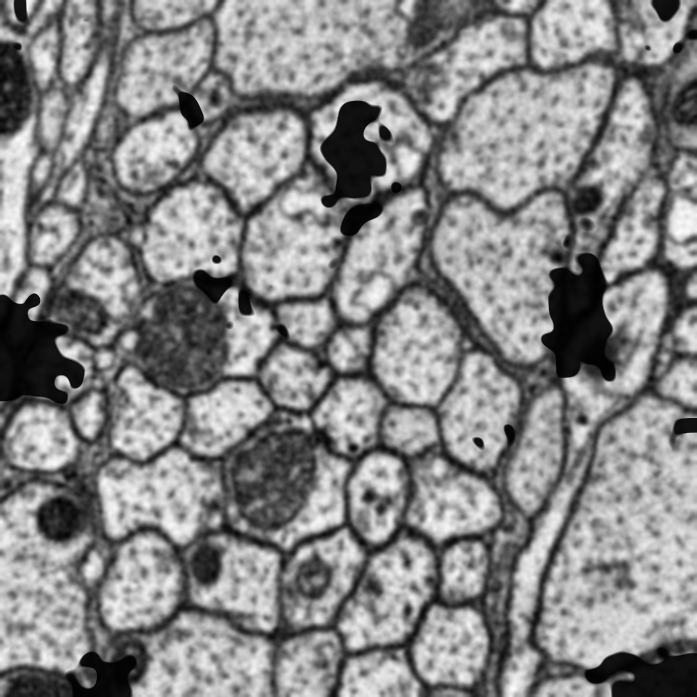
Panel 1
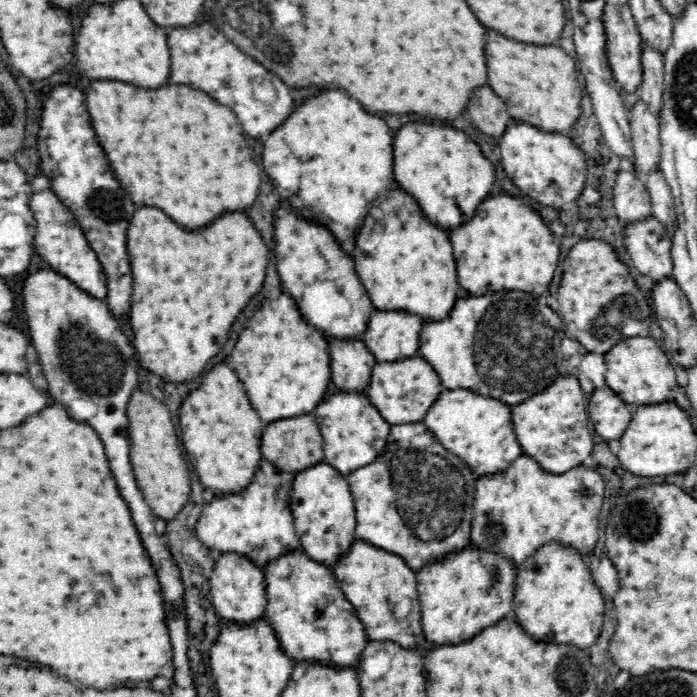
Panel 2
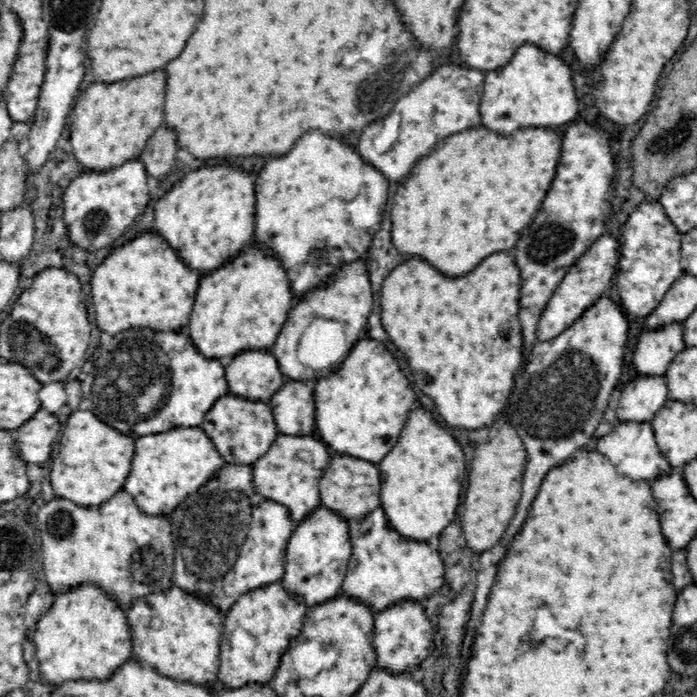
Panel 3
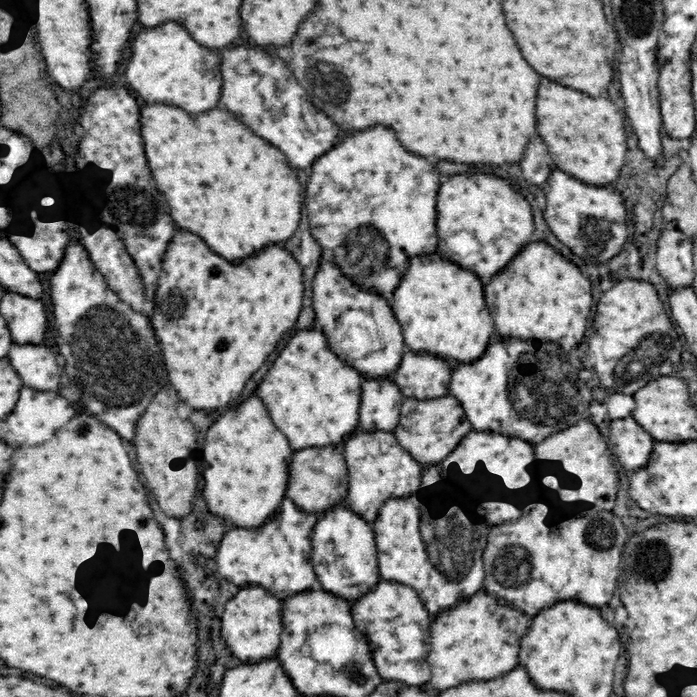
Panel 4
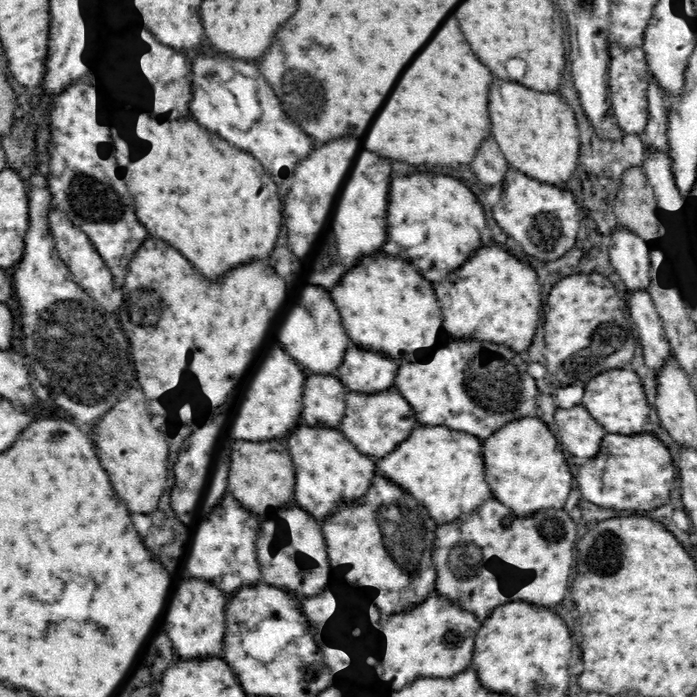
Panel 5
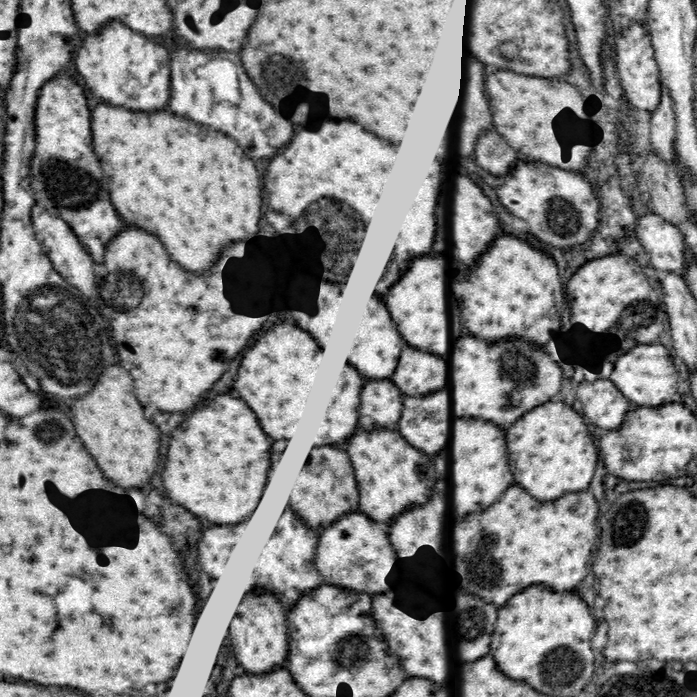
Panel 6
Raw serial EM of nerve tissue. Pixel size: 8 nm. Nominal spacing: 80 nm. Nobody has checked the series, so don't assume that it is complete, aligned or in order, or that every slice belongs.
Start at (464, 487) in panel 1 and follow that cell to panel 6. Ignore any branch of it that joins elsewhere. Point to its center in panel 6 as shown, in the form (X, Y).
(280, 561)

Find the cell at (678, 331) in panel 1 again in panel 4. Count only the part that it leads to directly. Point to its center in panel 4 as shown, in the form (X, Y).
(38, 367)

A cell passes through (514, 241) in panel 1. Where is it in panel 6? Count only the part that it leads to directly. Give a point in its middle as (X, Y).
(176, 327)

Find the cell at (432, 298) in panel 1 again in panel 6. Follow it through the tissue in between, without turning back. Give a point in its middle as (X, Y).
(296, 390)

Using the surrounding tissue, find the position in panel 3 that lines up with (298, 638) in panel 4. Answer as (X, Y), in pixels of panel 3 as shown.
(355, 656)

